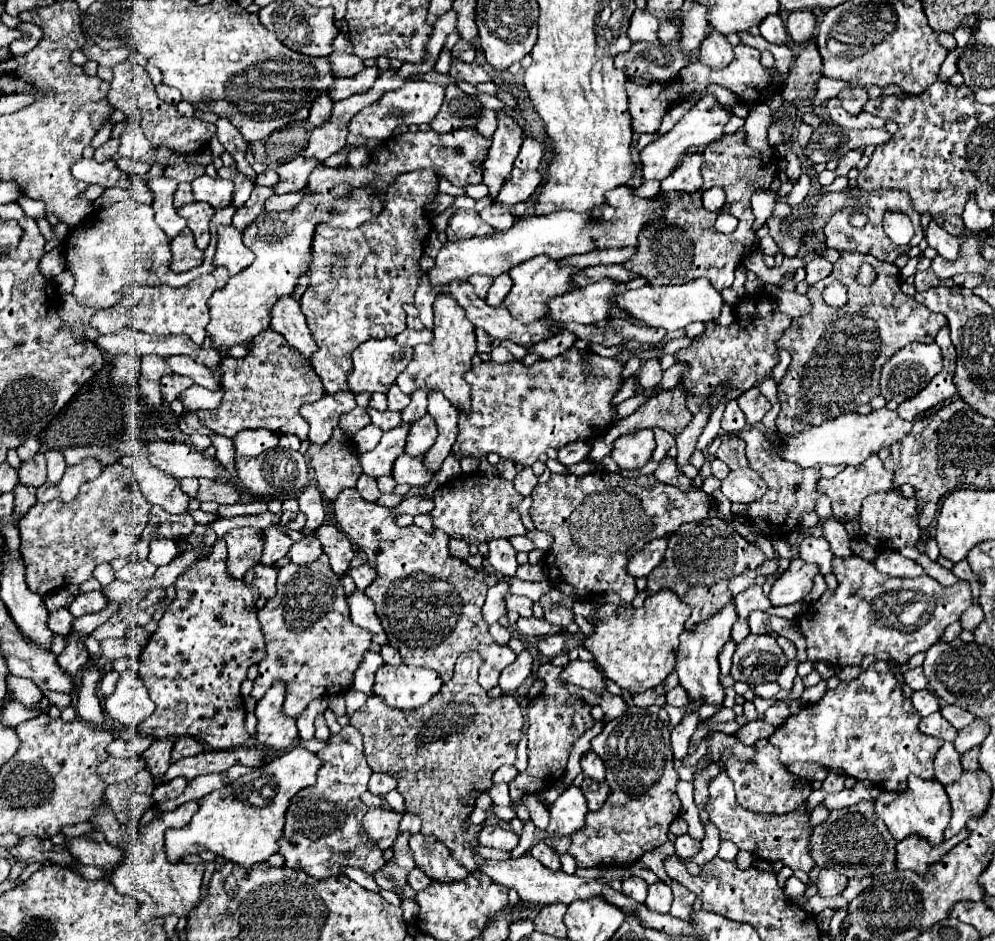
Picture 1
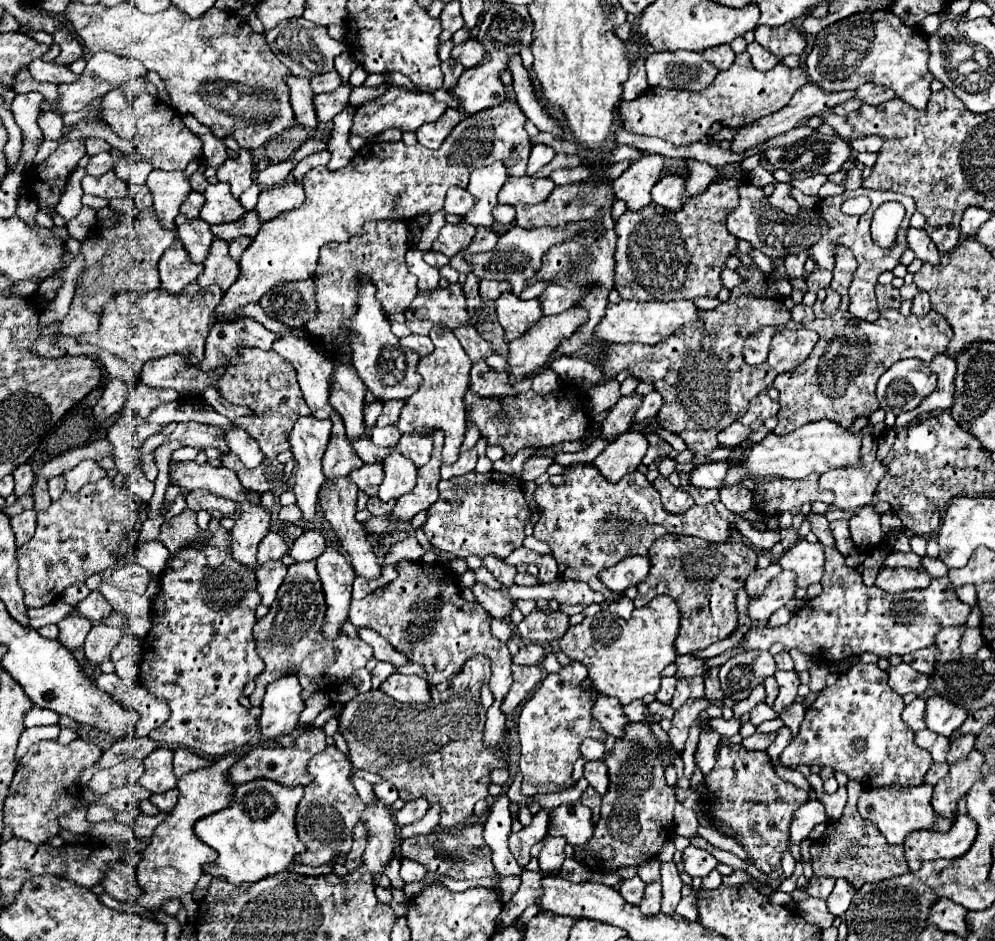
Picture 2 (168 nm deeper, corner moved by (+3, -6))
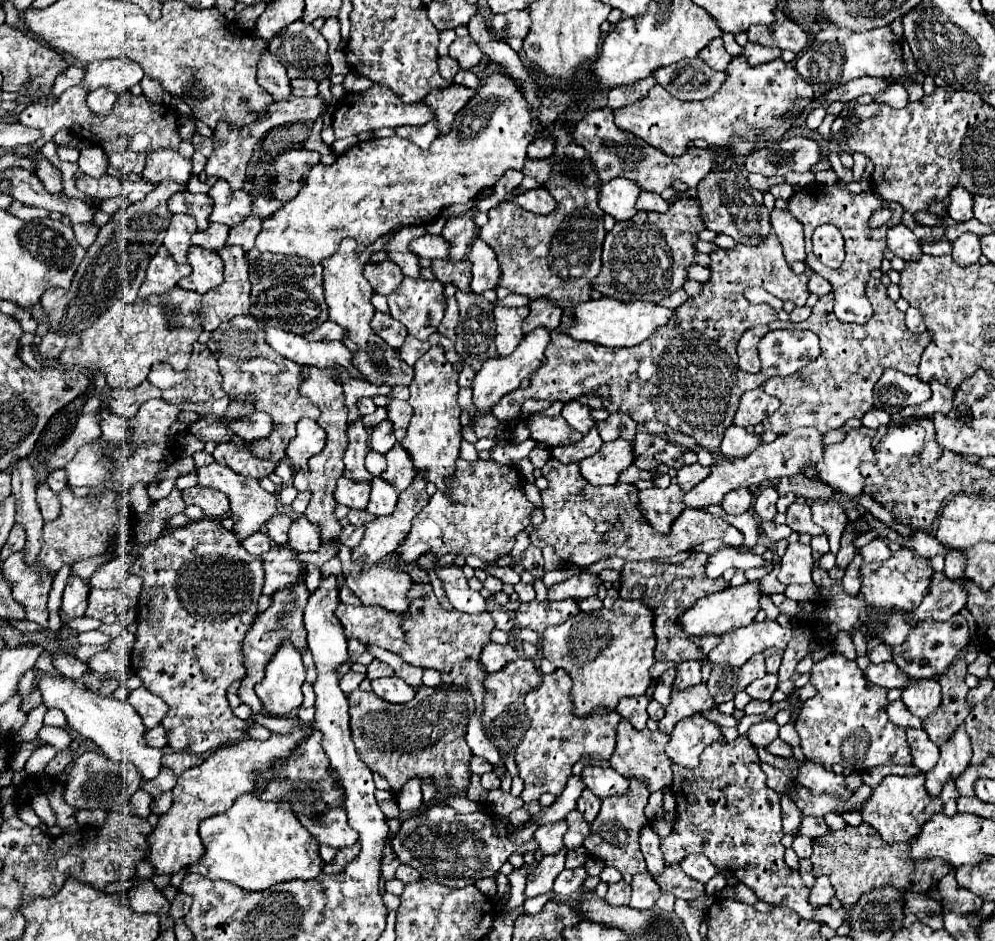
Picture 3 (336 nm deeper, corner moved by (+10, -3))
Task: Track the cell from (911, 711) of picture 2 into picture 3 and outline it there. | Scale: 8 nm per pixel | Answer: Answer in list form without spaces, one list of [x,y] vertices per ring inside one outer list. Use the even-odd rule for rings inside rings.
[[[901,699],[889,703],[887,715],[889,715],[889,721],[895,723],[895,725],[899,725],[899,727],[905,727],[905,729],[907,729],[907,727],[921,727],[921,719],[919,719],[919,717],[913,717],[913,715],[905,709],[905,705],[903,705]]]

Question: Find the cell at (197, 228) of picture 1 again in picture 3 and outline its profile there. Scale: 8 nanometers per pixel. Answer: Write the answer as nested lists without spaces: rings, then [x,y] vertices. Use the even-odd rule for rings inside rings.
[[[173,215],[171,225],[165,233],[165,241],[163,245],[169,249],[169,253],[173,255],[173,259],[177,263],[185,263],[187,261],[187,249],[191,247],[191,235],[197,231],[197,225],[193,221],[193,217],[189,215]]]

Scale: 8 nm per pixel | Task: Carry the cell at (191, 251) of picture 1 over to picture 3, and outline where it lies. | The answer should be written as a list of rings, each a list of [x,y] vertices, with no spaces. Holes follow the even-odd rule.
[[[161,247],[147,267],[147,277],[139,289],[139,297],[147,299],[153,293],[163,295],[169,289],[173,289],[181,277],[187,277],[189,273],[191,273],[191,269],[187,263],[183,263],[183,265],[175,263],[173,257],[169,257],[169,251],[165,247]]]

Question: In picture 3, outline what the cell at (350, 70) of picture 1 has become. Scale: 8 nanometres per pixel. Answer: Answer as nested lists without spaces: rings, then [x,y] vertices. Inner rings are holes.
[[[293,79],[291,81],[291,93],[297,97],[315,97],[317,91],[317,81],[313,79]]]

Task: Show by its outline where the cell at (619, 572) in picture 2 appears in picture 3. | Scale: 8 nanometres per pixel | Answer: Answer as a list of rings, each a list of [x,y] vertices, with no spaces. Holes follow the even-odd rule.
[[[579,573],[569,577],[563,583],[557,583],[553,587],[549,587],[547,591],[547,599],[549,601],[563,601],[563,599],[585,599],[597,593],[597,585],[601,583],[601,579],[593,573]]]

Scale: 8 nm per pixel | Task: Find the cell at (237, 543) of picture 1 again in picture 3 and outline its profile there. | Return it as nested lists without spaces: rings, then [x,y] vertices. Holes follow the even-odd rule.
[[[215,461],[211,465],[205,465],[205,467],[197,469],[197,475],[199,475],[199,485],[219,489],[219,491],[223,491],[229,497],[231,517],[235,521],[235,535],[237,535],[239,541],[243,541],[245,537],[257,533],[277,513],[277,505],[279,505],[277,495],[275,493],[267,493],[265,489],[261,489],[257,479],[241,477],[241,475],[233,473],[233,469],[229,469],[227,465],[221,465],[221,463],[215,463]]]

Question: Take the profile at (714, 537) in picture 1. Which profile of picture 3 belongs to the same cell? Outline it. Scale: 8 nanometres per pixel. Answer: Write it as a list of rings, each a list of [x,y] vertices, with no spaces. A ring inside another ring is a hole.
[[[695,553],[687,561],[679,565],[665,565],[665,563],[655,563],[655,561],[629,561],[623,567],[623,579],[621,579],[621,589],[619,595],[623,599],[637,599],[645,601],[653,609],[653,631],[657,639],[655,647],[655,657],[657,661],[689,661],[689,659],[705,659],[707,653],[721,641],[715,635],[709,637],[687,637],[681,629],[677,629],[677,617],[687,611],[689,607],[695,605],[697,599],[717,593],[725,589],[725,581],[719,579],[709,579],[705,577],[705,553]]]

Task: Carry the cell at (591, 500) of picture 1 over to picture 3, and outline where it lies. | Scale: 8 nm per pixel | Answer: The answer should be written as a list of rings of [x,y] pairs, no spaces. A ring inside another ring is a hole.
[[[549,459],[543,467],[543,477],[549,481],[549,487],[541,491],[545,521],[531,533],[531,543],[539,549],[551,545],[565,563],[587,567],[603,557],[623,557],[627,561],[671,557],[707,539],[719,539],[725,545],[743,545],[743,533],[739,529],[701,509],[685,509],[671,525],[669,535],[655,533],[637,509],[639,491],[635,485],[615,483],[609,487],[593,487],[581,477],[577,463],[563,465],[557,459]],[[599,521],[609,521],[613,525],[613,531],[607,533],[607,543],[601,543],[601,535],[593,531]]]

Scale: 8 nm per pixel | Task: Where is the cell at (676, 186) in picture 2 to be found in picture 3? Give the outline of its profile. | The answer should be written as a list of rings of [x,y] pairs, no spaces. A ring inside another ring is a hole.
[[[641,191],[637,203],[635,203],[635,209],[637,211],[657,211],[657,213],[665,213],[669,207],[669,203],[657,195],[657,193],[649,193],[649,191]]]

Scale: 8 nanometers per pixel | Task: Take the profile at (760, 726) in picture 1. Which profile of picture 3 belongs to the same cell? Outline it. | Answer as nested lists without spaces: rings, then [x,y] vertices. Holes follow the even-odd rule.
[[[763,719],[761,723],[757,723],[749,729],[749,741],[757,749],[765,749],[777,735],[779,735],[779,725],[775,719]]]

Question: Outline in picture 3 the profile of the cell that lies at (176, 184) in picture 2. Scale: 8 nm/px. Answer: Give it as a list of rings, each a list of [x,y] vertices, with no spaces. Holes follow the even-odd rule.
[[[157,149],[147,153],[143,179],[157,185],[163,179],[173,179],[179,185],[187,185],[191,173],[191,159],[185,159],[175,149]]]

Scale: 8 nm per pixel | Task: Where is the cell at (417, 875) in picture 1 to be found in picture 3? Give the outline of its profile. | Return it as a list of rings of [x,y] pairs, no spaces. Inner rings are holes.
[[[401,865],[397,869],[397,879],[403,881],[403,883],[411,883],[411,881],[419,881],[421,875],[411,867],[411,865]]]

